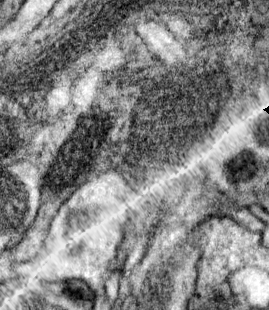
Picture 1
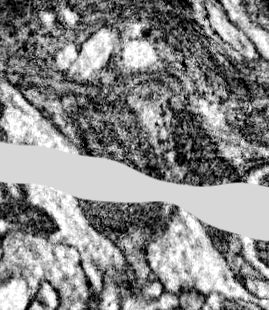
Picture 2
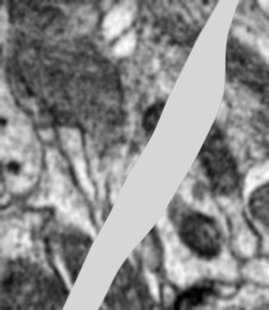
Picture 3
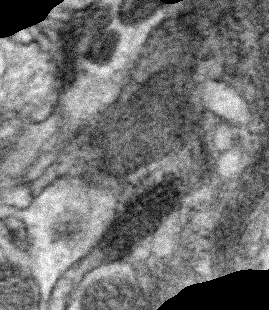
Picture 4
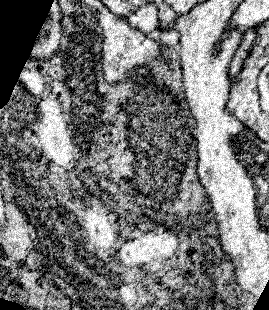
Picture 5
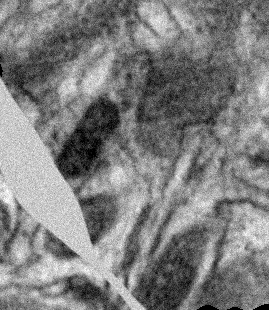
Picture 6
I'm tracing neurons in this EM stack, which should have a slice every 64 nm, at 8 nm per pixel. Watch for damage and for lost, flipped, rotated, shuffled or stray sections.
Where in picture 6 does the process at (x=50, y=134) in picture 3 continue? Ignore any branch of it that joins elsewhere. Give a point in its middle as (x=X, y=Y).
(x=209, y=145)

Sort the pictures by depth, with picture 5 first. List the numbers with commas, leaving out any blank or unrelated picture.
5, 2, 4, 1, 6, 3

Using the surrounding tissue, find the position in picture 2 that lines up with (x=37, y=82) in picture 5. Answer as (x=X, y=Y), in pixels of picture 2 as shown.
(x=257, y=155)

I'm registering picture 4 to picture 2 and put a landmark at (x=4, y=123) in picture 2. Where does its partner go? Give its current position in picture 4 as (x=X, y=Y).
(x=116, y=23)

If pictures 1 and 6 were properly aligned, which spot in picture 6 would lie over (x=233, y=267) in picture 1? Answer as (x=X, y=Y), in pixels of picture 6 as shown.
(x=255, y=248)

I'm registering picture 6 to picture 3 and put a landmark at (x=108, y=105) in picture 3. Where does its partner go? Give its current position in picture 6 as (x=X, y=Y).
(x=157, y=101)

